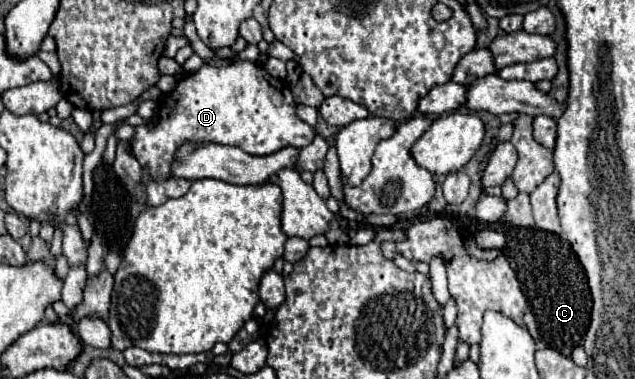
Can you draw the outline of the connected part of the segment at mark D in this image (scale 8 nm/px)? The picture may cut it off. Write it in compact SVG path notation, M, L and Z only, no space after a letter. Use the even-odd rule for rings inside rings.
M237 60L227 66L209 66L203 64L197 72L187 74L185 78L177 80L177 86L169 94L159 96L159 108L157 108L157 124L141 124L135 126L135 134L129 140L129 150L133 152L135 160L149 170L151 180L161 182L169 178L169 164L173 164L173 152L189 140L197 140L203 144L225 144L225 146L237 146L247 154L253 156L267 156L273 152L279 152L285 146L297 146L305 148L313 142L315 130L305 124L295 114L295 100L289 90L289 84L285 80L277 80L267 74L263 64L249 62L249 60Z

